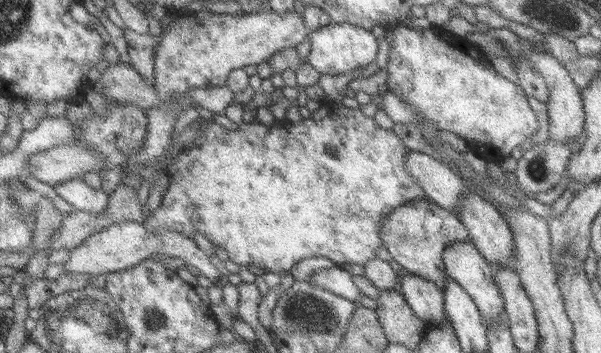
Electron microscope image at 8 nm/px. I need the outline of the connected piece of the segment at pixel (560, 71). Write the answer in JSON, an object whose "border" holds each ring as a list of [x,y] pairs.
{"border":[[[531,45],[527,59],[532,67],[538,71],[540,78],[546,83],[547,100],[544,102],[548,115],[548,139],[552,143],[573,144],[583,133],[583,111],[580,99],[580,88],[574,86],[572,78],[568,76],[566,68],[548,52],[543,52],[540,47]]]}

